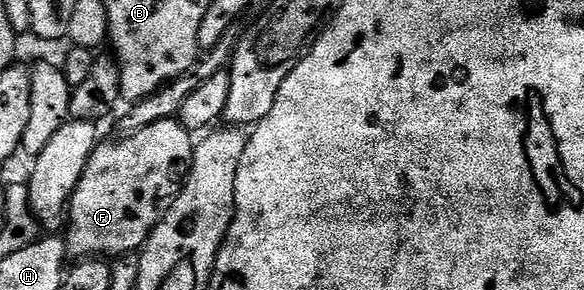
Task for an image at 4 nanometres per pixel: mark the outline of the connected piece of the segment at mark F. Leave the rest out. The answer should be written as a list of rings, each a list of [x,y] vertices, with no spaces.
[[[177,118],[161,119],[139,131],[121,136],[115,143],[99,142],[88,157],[88,165],[76,185],[68,204],[70,228],[64,232],[66,250],[74,257],[126,257],[146,246],[146,241],[154,230],[156,214],[154,206],[158,194],[174,179],[178,170],[189,168],[194,157],[195,140],[191,132]]]

